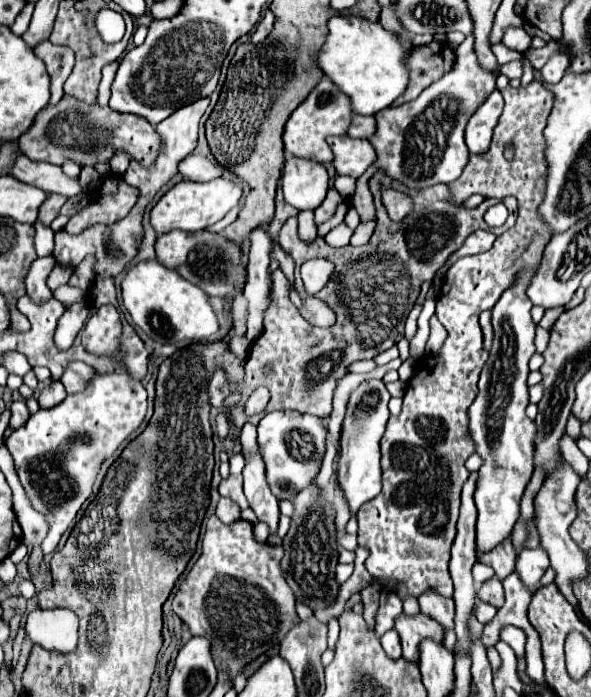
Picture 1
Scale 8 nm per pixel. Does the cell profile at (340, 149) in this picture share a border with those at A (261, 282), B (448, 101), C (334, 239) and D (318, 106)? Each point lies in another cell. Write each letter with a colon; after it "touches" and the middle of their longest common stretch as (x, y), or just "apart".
A: apart
B: touches (376, 157)
C: apart
D: touches (330, 146)

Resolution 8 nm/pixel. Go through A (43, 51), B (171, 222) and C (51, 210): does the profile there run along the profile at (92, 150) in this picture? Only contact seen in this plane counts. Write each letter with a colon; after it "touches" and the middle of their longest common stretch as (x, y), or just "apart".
A: touches (57, 101)
B: apart
C: apart

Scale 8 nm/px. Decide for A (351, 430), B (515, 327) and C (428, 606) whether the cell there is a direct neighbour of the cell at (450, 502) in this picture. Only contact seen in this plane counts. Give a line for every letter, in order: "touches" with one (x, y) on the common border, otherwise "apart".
A: touches (380, 467)
B: touches (473, 401)
C: touches (437, 594)

